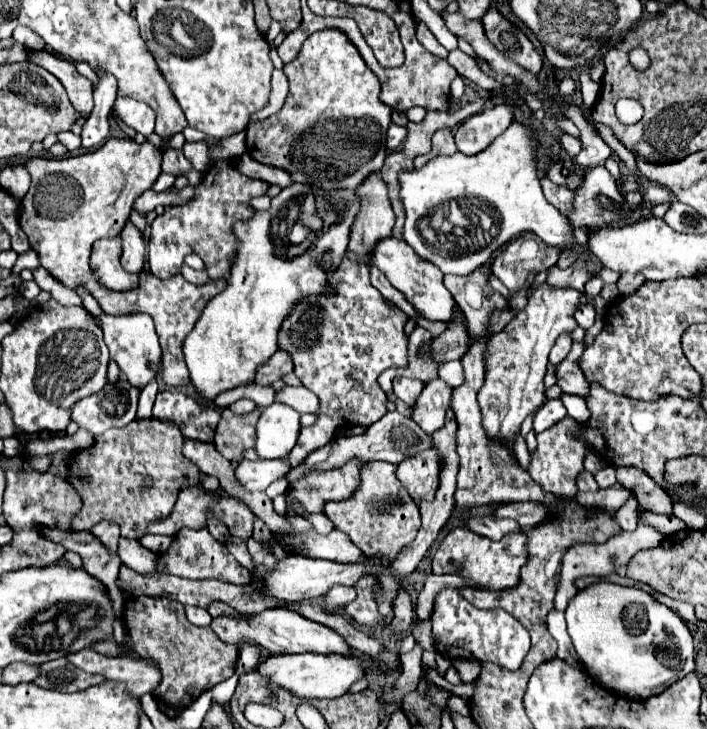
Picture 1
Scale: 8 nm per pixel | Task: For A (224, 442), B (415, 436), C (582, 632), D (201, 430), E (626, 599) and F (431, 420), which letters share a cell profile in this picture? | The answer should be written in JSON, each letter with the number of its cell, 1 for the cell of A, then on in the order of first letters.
{"A":1,"B":2,"C":3,"D":4,"E":3,"F":5}

